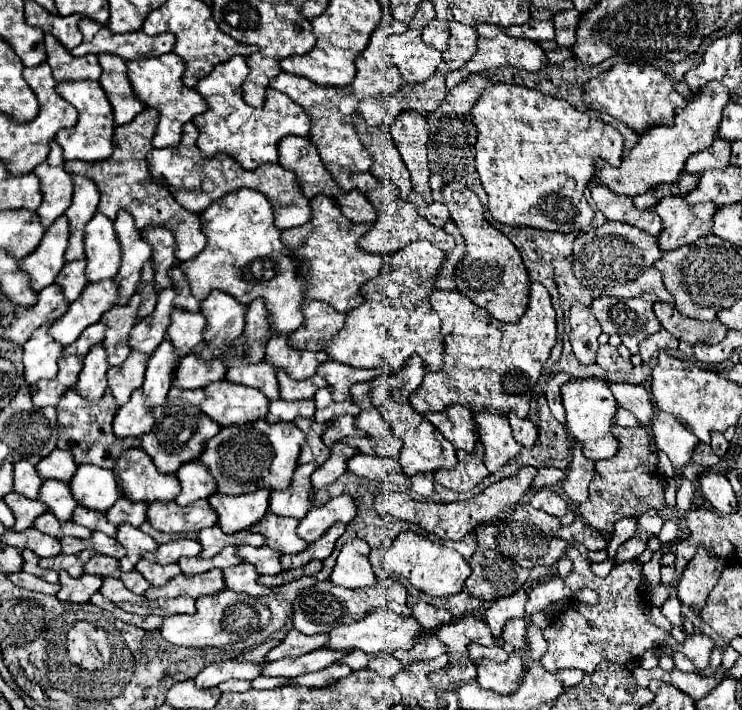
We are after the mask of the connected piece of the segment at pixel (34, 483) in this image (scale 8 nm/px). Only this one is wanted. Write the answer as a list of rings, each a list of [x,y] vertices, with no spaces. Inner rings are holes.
[[[27,460],[17,462],[13,466],[13,490],[25,498],[35,500],[39,494],[43,480],[39,478],[39,474],[35,472],[35,466],[27,464]]]

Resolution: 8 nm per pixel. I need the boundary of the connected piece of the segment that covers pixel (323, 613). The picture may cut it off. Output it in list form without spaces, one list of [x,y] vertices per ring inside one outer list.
[[[385,578],[377,580],[371,588],[359,588],[359,590],[347,590],[341,586],[335,586],[331,580],[319,582],[315,586],[303,588],[299,596],[293,600],[293,628],[301,634],[321,634],[331,632],[331,628],[337,628],[339,624],[351,624],[355,620],[361,620],[371,608],[389,608],[395,614],[409,616],[407,608],[407,590],[401,582]]]

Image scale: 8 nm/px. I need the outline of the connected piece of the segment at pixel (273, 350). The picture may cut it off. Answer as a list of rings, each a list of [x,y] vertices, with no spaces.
[[[273,336],[265,348],[265,362],[271,366],[285,370],[293,380],[307,380],[315,374],[317,366],[325,362],[329,356],[325,352],[309,352],[295,350],[287,344],[287,336]]]

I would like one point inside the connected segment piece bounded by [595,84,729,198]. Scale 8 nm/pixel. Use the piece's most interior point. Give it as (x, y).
(659, 156)

